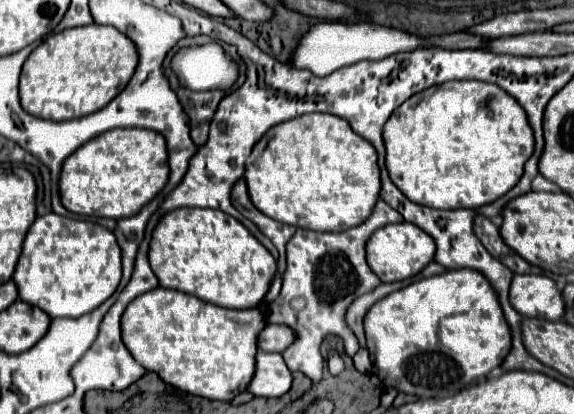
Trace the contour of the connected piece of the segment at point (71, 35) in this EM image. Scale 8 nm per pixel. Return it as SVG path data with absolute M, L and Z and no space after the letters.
M87 25L65 29L45 39L25 61L19 81L21 105L27 113L69 121L91 115L115 99L131 81L139 63L135 43L111 25Z

